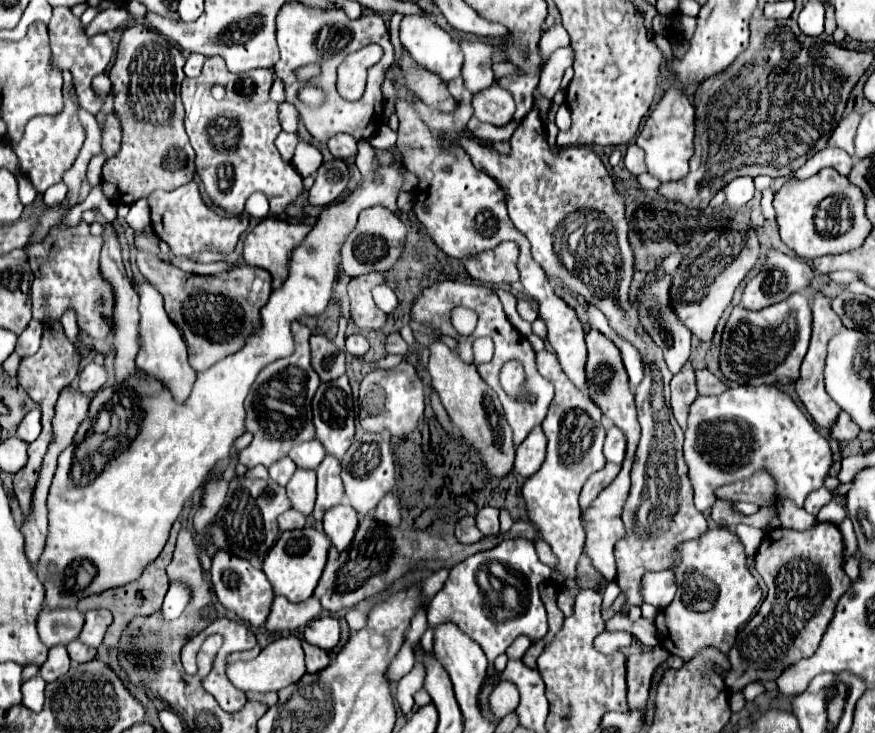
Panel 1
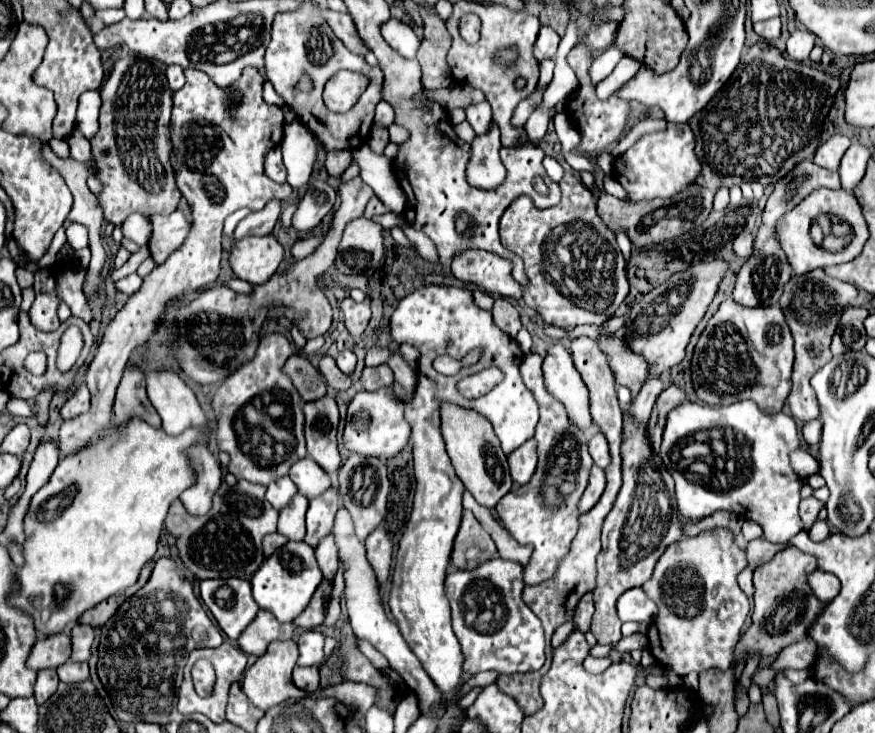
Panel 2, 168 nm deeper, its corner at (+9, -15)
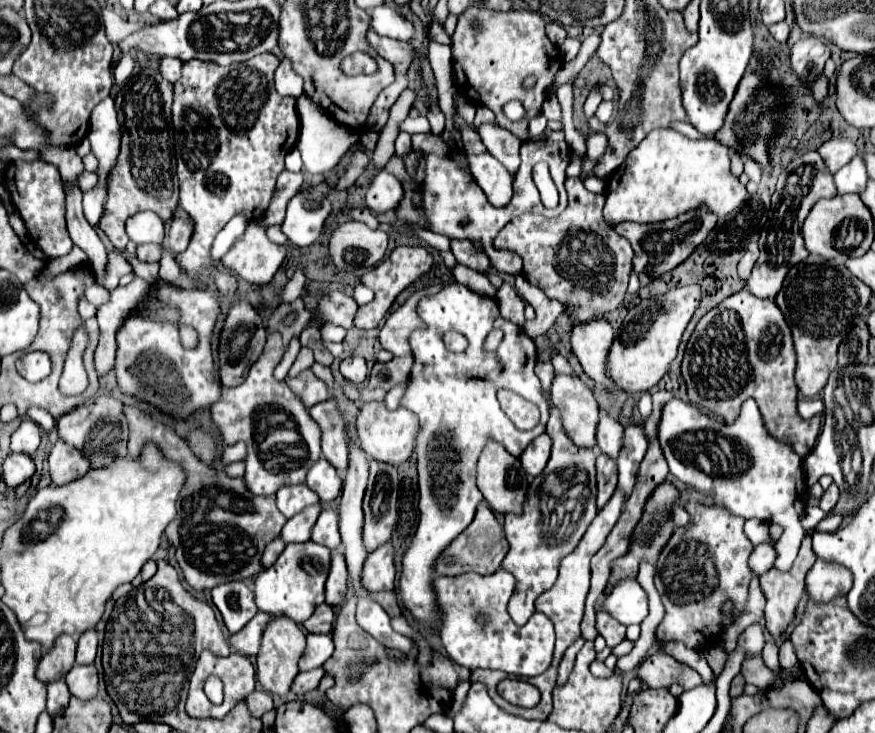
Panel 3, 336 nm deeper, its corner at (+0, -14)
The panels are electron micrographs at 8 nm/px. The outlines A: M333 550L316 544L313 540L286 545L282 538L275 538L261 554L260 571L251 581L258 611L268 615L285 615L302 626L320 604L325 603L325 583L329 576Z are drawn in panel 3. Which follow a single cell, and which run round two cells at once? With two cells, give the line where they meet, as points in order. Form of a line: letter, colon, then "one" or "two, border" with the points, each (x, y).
A: two, border (286, 545), (275, 560), (262, 569)

